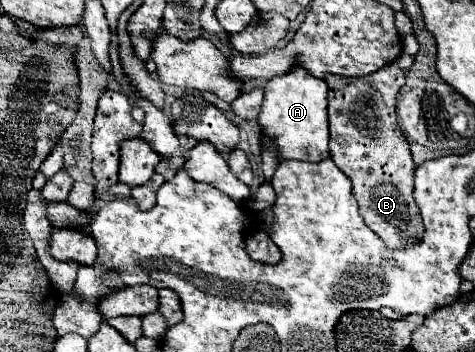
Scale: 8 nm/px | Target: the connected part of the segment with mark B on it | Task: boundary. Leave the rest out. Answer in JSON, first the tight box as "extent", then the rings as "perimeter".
{"extent":[326,64,424,250],"perimeter":[[[388,64],[367,77],[326,74],[330,158],[352,180],[352,192],[360,204],[364,222],[392,250],[416,246],[424,226],[412,198],[414,160],[406,136],[396,122],[396,96],[404,86],[404,72]]]}

